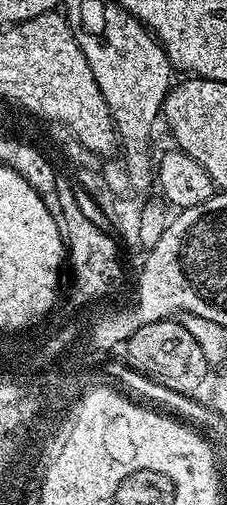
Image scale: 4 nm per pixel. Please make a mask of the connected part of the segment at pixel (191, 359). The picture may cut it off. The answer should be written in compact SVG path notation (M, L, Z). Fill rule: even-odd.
M176 318L160 319L135 329L135 333L125 343L126 349L129 366L144 371L149 378L162 383L167 389L172 390L176 386L180 390L191 389L196 383L202 382L205 360L203 349L199 349L199 341L195 341L195 337L191 337L191 333L187 333L187 329L183 329Z

